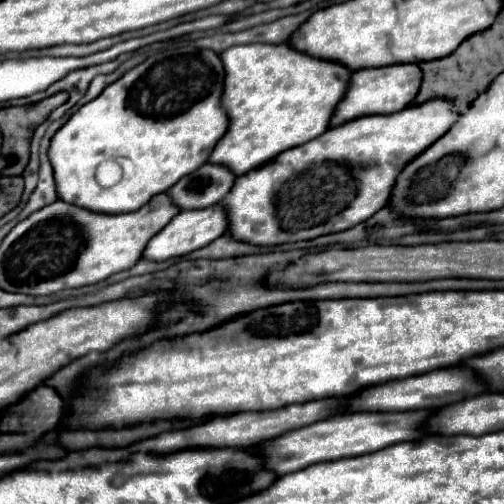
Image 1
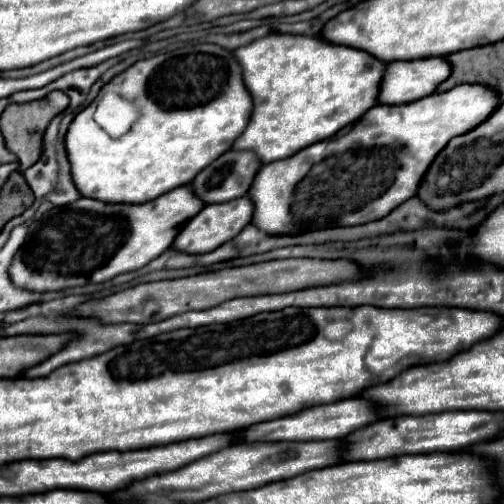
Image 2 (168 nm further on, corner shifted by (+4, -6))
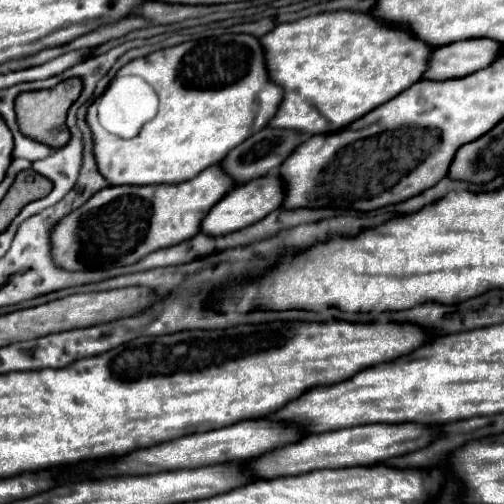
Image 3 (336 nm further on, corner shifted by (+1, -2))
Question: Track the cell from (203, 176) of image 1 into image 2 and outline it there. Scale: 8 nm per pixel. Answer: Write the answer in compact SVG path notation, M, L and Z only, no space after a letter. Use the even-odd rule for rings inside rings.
M226 151L200 171L192 185L204 203L226 203L248 193L258 167L262 163L250 151Z

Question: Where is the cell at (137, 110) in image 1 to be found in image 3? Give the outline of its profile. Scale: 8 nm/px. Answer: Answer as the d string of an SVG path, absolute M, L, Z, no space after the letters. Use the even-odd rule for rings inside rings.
M225 33L219 37L181 43L135 59L121 67L117 75L137 75L145 79L159 97L159 113L155 115L155 119L141 127L139 135L135 135L133 139L121 139L107 133L99 125L94 103L87 109L87 125L93 135L93 155L97 161L97 169L109 185L177 185L193 179L203 169L217 165L233 147L243 143L247 137L261 131L275 115L283 97L283 91L267 79L263 49L259 45L259 39L253 35Z

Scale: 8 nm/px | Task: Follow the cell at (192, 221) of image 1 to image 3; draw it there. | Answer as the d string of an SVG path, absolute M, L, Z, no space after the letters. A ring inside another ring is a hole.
M267 175L263 179L255 179L251 183L245 183L243 187L235 187L217 205L213 205L209 209L209 213L205 215L205 219L201 221L201 231L211 237L229 235L233 231L249 227L251 223L257 223L259 219L263 219L263 215L269 215L271 211L279 209L281 201L283 201L283 183L277 175Z

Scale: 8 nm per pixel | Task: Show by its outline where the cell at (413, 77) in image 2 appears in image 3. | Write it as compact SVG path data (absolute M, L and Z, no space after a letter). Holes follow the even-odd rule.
M471 39L457 41L431 51L427 61L427 71L421 79L447 81L455 77L465 77L493 63L499 43L491 39Z

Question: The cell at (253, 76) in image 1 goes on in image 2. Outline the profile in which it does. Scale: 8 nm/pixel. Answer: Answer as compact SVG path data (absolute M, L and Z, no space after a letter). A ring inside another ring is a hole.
M270 33L244 47L238 47L234 55L242 65L244 83L252 93L254 113L246 131L236 139L232 149L252 149L262 159L262 163L286 159L312 143L330 139L332 135L336 135L336 131L360 119L364 111L376 105L384 67L388 67L388 61L380 61L366 51L346 45L334 45L322 37L290 33Z

